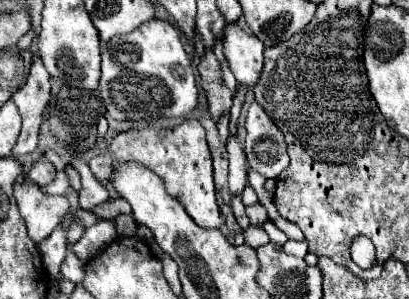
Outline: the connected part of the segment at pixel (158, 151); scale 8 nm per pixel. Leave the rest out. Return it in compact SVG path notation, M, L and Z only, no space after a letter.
M186 120L176 128L140 128L128 130L114 136L108 150L90 160L90 170L98 182L106 184L112 180L114 164L138 162L158 176L162 176L166 192L182 202L192 220L202 228L220 228L224 224L224 216L220 214L216 194L214 194L214 178L212 178L212 156L206 142L206 132L198 120Z

